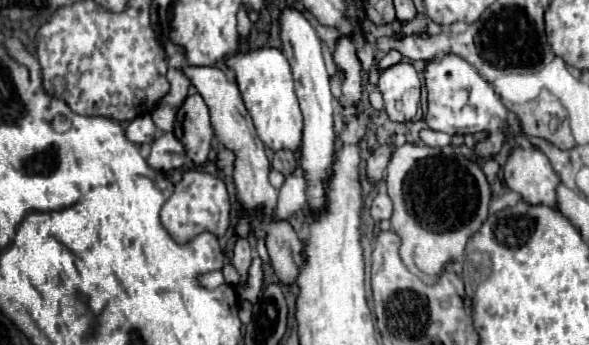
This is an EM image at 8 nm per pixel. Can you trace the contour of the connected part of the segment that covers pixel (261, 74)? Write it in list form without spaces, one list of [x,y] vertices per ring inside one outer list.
[[[250,48],[238,50],[226,58],[226,66],[234,72],[236,84],[242,92],[244,104],[254,120],[256,132],[266,148],[278,152],[282,148],[296,150],[302,138],[302,112],[294,92],[294,80],[290,64],[278,48]]]

